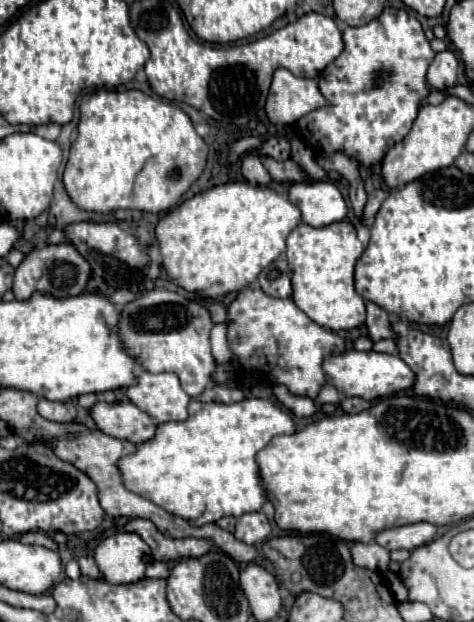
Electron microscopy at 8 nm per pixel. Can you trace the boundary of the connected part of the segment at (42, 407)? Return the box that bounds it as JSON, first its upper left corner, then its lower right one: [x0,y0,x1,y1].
[38,401,76,423]

